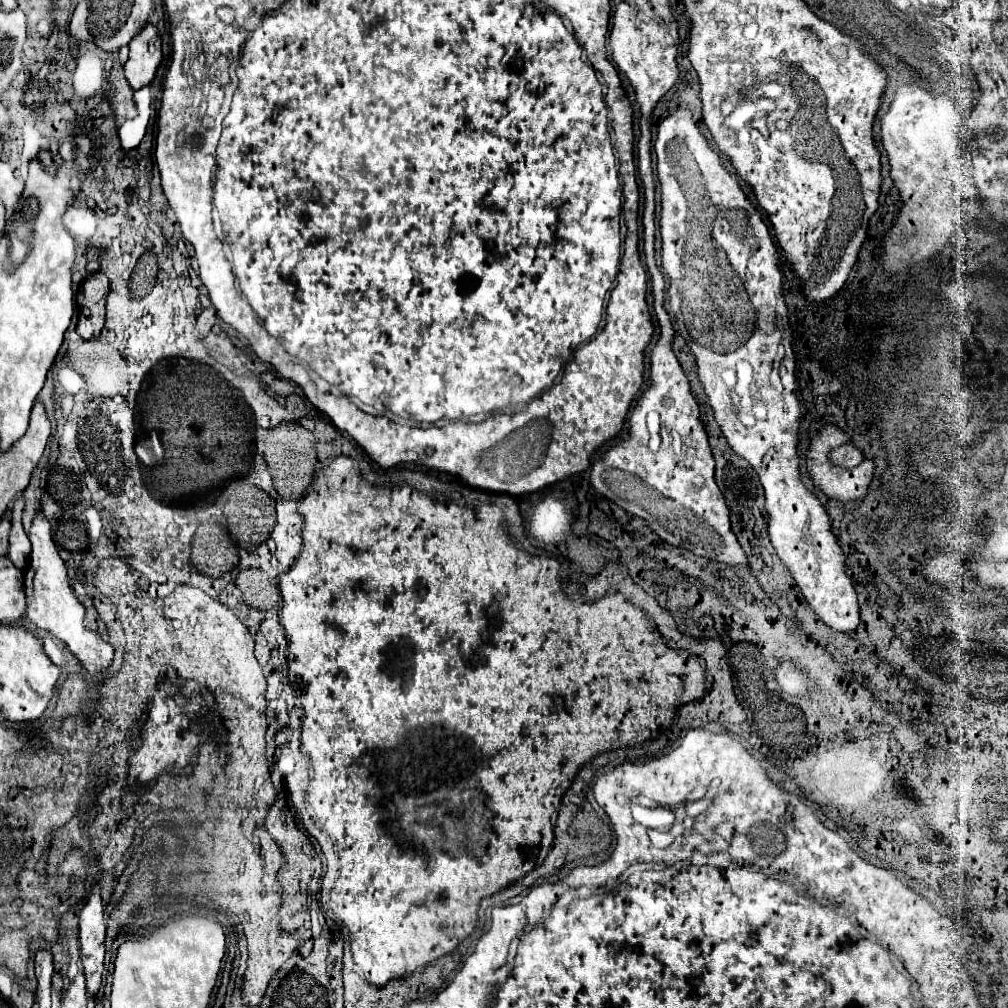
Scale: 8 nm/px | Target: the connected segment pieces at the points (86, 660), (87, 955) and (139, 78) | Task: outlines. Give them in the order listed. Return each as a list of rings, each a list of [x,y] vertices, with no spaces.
[[[37,513],[35,521],[33,521],[33,527],[29,531],[29,539],[31,539],[33,549],[31,549],[27,567],[25,567],[27,621],[35,629],[47,631],[53,637],[57,637],[59,641],[63,641],[69,647],[69,651],[79,659],[79,663],[81,663],[81,667],[85,669],[87,675],[97,677],[97,675],[105,673],[105,669],[113,661],[113,647],[97,631],[91,631],[83,625],[85,607],[75,597],[75,593],[69,585],[67,567],[57,553],[57,547],[55,547],[53,537],[51,537],[51,527],[41,513]]]
[[[95,883],[91,893],[79,911],[79,937],[83,953],[83,973],[87,979],[87,989],[91,995],[97,993],[103,973],[105,955],[105,905],[101,901],[101,889]]]
[[[151,23],[129,43],[129,61],[125,63],[125,77],[133,89],[149,85],[161,63],[159,29]]]

